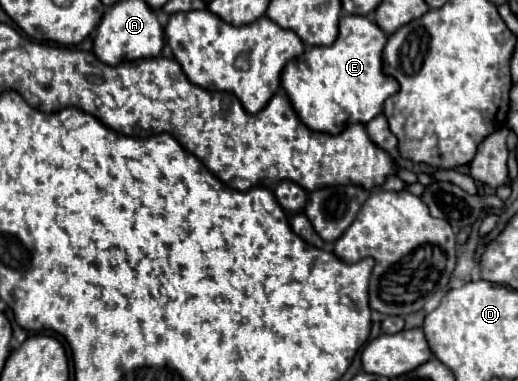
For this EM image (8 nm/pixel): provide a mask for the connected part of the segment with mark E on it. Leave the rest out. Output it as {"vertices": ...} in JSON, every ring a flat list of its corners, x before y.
{"vertices":[[343,16,339,24,339,38,333,46,311,46,305,54,297,56,285,66,281,76,281,86,285,88,293,108,299,118,317,132,341,134,349,124,367,124,383,110,383,102,399,90,399,84,393,76,383,72,383,48,387,44,387,34,365,16]]}

